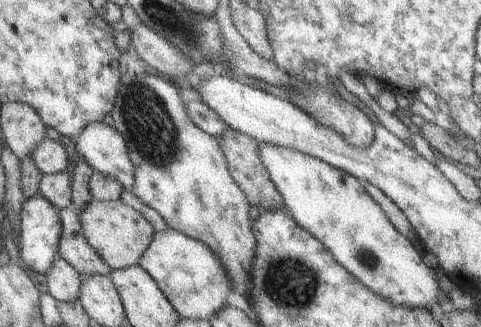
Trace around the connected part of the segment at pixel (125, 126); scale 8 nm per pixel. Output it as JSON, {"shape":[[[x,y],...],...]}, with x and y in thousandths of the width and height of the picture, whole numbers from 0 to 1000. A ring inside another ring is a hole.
{"shape":[[[328,223],[254,226],[245,294],[229,352],[237,364],[235,391],[258,422],[270,492],[281,511],[279,569],[270,584],[293,618],[320,636],[341,676],[349,679],[353,700],[428,740],[474,826],[482,884],[514,911],[520,893],[520,820],[532,752],[518,661],[522,627],[482,547],[453,425],[422,404],[399,373],[374,287],[376,275],[366,254]]]}

